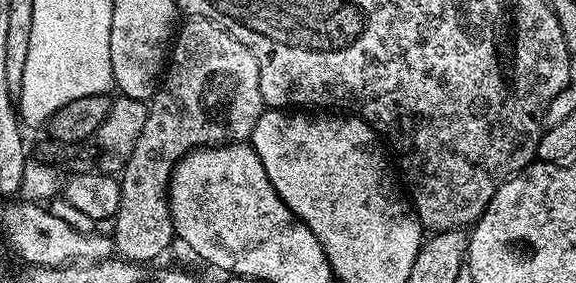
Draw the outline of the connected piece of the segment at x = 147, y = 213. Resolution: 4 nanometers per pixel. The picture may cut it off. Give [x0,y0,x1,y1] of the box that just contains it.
[113,17,265,263]

